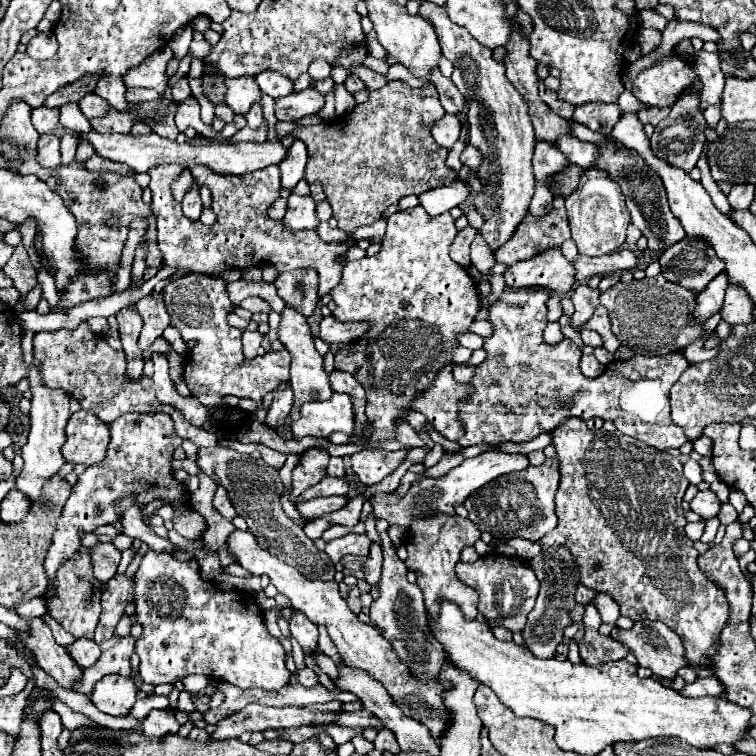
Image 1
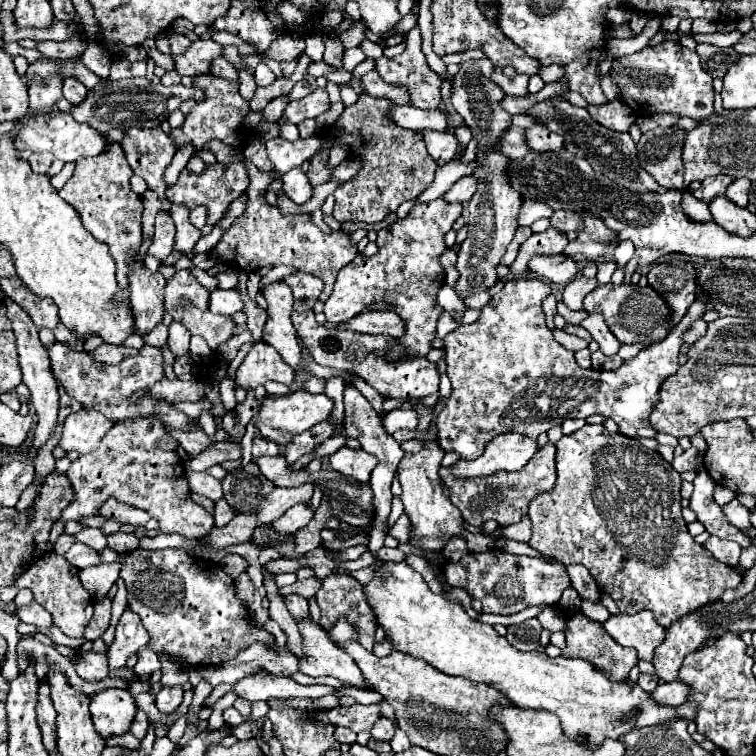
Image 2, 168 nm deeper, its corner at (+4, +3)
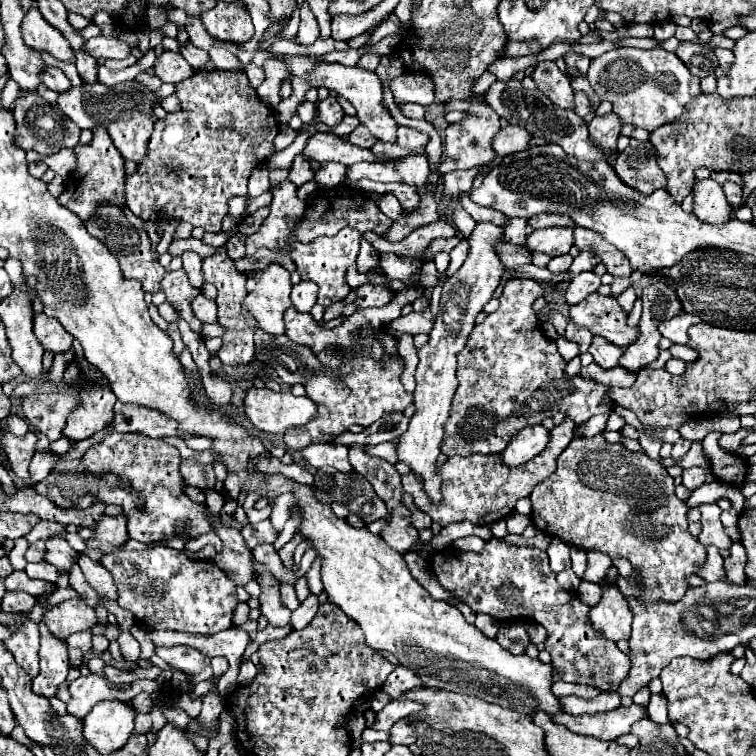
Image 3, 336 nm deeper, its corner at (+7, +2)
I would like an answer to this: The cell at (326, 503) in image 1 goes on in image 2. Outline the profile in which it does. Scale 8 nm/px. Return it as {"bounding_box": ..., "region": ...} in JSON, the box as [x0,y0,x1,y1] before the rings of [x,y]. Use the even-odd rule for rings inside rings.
{"bounding_box":[270,504,314,534],"region":[[[300,504],[300,506],[294,506],[292,510],[288,510],[284,516],[280,516],[276,522],[272,522],[270,526],[280,532],[280,534],[286,534],[286,532],[296,532],[304,526],[308,526],[308,522],[312,520],[314,512],[306,506],[306,504]]]}

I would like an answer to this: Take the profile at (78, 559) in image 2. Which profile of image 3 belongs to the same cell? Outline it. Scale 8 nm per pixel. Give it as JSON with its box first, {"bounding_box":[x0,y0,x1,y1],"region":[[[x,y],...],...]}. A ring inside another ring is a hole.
{"bounding_box":[45,535,79,571],"region":[[[59,535],[47,539],[45,543],[47,543],[45,561],[51,563],[51,565],[55,565],[57,569],[69,571],[69,569],[73,567],[73,563],[77,561],[77,555],[79,555],[79,553],[69,547],[69,543],[67,543],[65,537],[59,537]]]}

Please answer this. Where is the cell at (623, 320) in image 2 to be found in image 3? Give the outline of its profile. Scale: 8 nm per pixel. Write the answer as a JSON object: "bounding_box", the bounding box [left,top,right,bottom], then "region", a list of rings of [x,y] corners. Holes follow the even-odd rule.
{"bounding_box":[571,293,639,347],"region":[[[591,293],[581,303],[571,305],[571,319],[619,347],[627,347],[639,335],[639,327],[627,325],[627,313],[613,295]]]}

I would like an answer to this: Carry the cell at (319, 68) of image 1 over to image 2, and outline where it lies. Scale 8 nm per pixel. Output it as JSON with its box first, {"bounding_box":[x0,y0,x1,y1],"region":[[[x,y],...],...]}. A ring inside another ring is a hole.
{"bounding_box":[304,32,324,62],"region":[[[312,32],[312,34],[308,34],[304,40],[306,40],[306,50],[304,50],[304,52],[306,52],[314,62],[322,60],[322,54],[324,54],[322,32]]]}

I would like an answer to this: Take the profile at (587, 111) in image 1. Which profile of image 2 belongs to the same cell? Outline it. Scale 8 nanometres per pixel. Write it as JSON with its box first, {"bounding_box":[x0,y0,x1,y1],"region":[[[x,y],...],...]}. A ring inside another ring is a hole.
{"bounding_box":[588,100,636,132],"region":[[[614,100],[614,102],[606,102],[602,106],[588,106],[588,112],[592,114],[592,118],[616,132],[628,132],[630,126],[634,124],[636,118],[632,118],[630,122],[630,108],[624,106],[622,100]]]}

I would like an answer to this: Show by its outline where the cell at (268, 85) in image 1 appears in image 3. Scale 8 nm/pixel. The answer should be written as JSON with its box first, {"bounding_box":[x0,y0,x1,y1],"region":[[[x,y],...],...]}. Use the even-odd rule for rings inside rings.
{"bounding_box":[245,63,265,89],"region":[[[249,63],[249,65],[245,67],[245,73],[247,73],[249,83],[251,83],[251,87],[253,87],[253,89],[257,89],[257,87],[263,83],[263,79],[265,79],[263,69],[261,69],[261,67],[257,67],[255,63]]]}

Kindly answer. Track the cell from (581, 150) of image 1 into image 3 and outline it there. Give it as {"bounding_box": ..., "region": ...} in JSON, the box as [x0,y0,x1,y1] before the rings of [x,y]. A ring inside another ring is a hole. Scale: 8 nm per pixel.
{"bounding_box":[493,125,533,155],"region":[[[507,125],[493,139],[493,149],[497,151],[497,155],[525,151],[525,149],[529,149],[529,139],[533,139],[533,135],[529,135],[529,131],[525,131],[525,127]]]}

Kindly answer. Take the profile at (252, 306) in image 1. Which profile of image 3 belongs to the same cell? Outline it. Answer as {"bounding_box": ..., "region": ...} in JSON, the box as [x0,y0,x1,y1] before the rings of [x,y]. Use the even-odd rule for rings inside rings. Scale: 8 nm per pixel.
{"bounding_box":[191,295,217,323],"region":[[[197,295],[191,307],[197,319],[201,319],[203,323],[217,323],[217,303],[213,299],[207,299],[205,295]]]}

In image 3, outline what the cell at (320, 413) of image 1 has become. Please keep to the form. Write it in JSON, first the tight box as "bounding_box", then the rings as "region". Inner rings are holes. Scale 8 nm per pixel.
{"bounding_box":[243,389,317,435],"region":[[[249,389],[243,403],[245,403],[245,413],[247,413],[249,421],[267,435],[285,435],[287,429],[301,427],[301,425],[309,423],[311,419],[315,419],[315,415],[317,415],[317,405],[307,395],[295,397],[289,391],[275,393],[269,389]]]}

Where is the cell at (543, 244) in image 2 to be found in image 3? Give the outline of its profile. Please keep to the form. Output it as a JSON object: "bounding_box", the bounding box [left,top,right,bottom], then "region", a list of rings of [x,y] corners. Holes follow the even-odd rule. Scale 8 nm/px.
{"bounding_box":[527,227,573,257],"region":[[[547,227],[547,229],[535,229],[527,237],[527,249],[539,251],[549,257],[565,255],[573,247],[573,229],[569,227]]]}

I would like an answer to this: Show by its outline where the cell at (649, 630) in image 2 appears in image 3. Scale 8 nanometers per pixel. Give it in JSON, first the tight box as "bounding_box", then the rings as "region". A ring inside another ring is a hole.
{"bounding_box":[589,585,633,641],"region":[[[615,585],[603,587],[603,597],[589,613],[589,619],[599,635],[609,641],[629,641],[633,611],[629,611],[627,599]]]}

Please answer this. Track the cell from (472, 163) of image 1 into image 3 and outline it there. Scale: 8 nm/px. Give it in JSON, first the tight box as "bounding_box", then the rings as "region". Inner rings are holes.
{"bounding_box":[397,127,429,149],"region":[[[399,127],[397,129],[397,143],[405,149],[421,149],[421,147],[427,147],[429,143],[429,135],[419,131],[419,129],[413,129],[413,127]]]}

